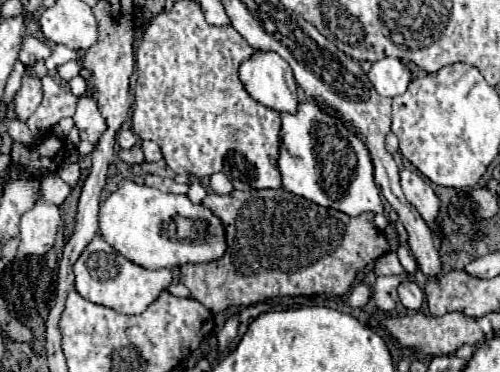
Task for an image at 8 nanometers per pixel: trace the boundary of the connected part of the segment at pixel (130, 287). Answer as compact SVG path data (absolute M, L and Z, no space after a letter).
M99 234L87 244L79 260L75 262L75 290L93 304L101 304L113 308L121 314L143 314L161 292L167 290L173 276L171 270L147 270L139 264L133 264L125 256L121 256L115 248L111 248Z

